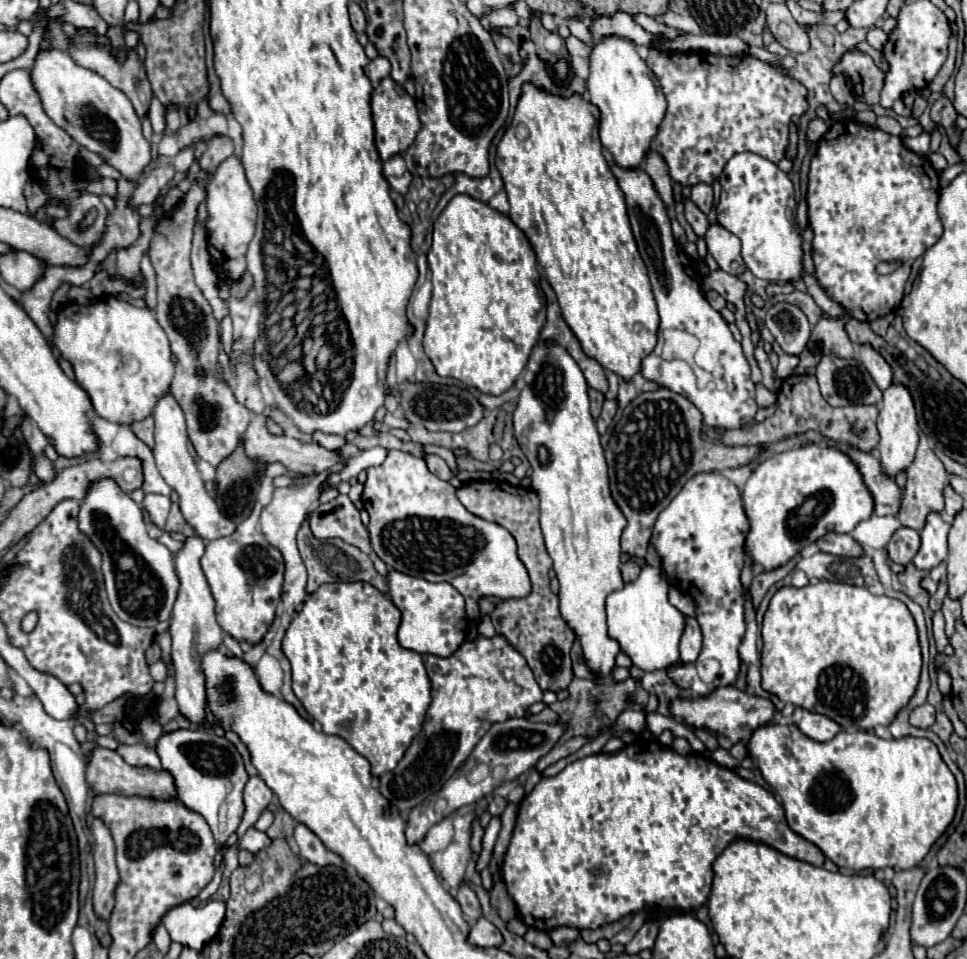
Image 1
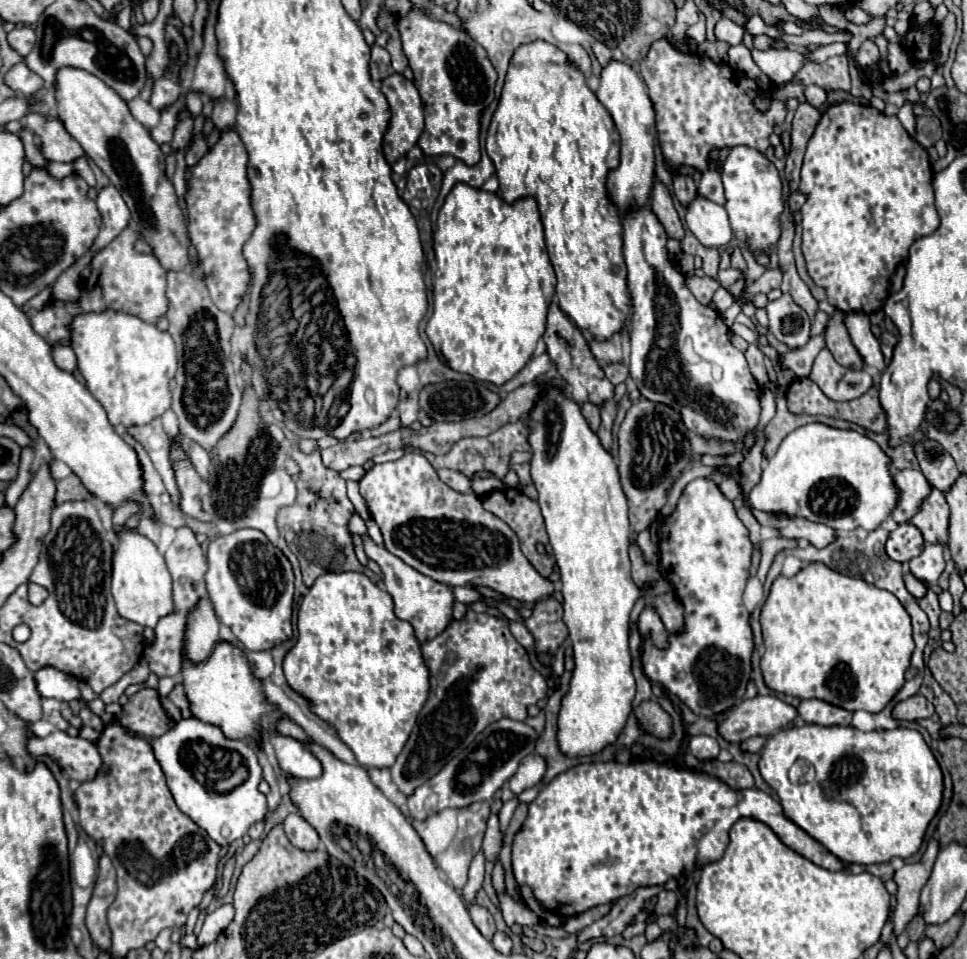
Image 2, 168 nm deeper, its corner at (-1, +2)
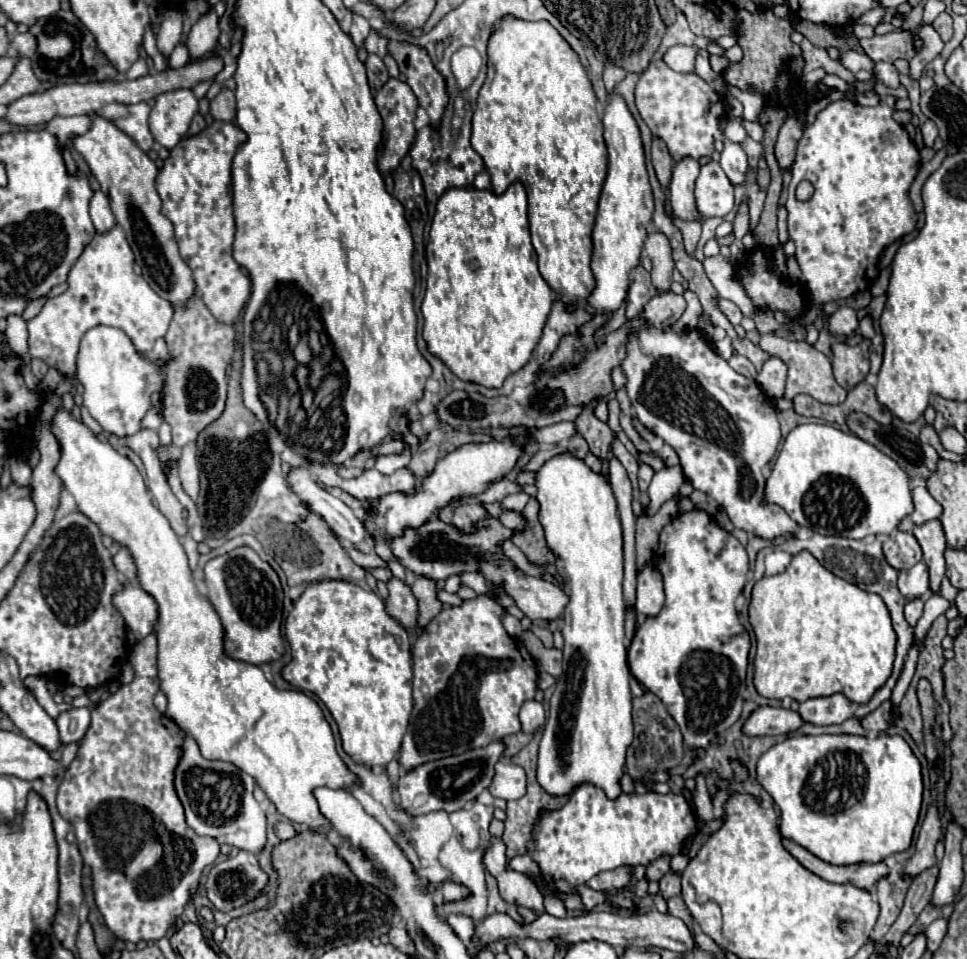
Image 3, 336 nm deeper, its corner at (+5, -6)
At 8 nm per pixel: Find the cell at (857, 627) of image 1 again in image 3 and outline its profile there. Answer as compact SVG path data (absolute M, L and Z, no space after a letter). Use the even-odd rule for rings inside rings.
M800 552L796 556L792 556L790 566L786 568L786 572L776 574L776 576L764 576L762 580L758 580L754 584L752 590L752 602L750 602L750 624L754 628L756 634L756 642L758 642L758 652L754 658L754 684L758 694L762 694L764 698L776 698L782 700L786 696L790 696L792 700L798 702L806 702L808 698L820 698L820 696L832 696L832 694L844 694L850 702L854 704L866 704L876 690L880 690L886 680L892 674L894 668L894 658L896 658L896 632L892 628L892 618L890 612L884 604L884 600L878 594L868 594L864 590L860 590L858 586L844 582L842 578L834 576L832 572L828 572L824 566L818 564L818 560L814 556L810 556L810 552Z

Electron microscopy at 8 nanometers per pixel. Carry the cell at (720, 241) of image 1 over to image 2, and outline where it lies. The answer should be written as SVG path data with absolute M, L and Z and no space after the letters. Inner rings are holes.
M696 194L686 208L686 224L694 236L708 248L718 248L732 238L728 214L724 206Z

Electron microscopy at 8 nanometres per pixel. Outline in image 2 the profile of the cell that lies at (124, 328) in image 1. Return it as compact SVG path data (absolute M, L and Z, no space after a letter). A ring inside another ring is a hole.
M104 310L100 314L82 314L76 316L72 322L72 350L78 358L78 370L82 372L88 390L96 400L102 404L102 408L108 414L108 420L112 426L124 424L136 426L136 424L148 424L150 420L162 416L172 402L170 394L170 380L176 374L176 346L168 332L160 332L154 324L142 322L136 316Z

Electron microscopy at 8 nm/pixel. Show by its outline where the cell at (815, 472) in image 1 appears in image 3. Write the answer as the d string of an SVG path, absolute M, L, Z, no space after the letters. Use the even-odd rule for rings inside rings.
M802 424L786 436L776 464L766 480L764 502L778 504L792 520L816 534L846 536L856 540L868 534L890 534L896 530L898 522L914 510L908 474L872 444L828 424Z

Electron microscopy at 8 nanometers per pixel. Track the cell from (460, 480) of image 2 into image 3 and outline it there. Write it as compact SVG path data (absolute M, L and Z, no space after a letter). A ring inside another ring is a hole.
M460 504L460 506L454 508L452 522L458 528L466 528L466 532L470 532L470 524L474 524L474 520L480 520L486 514L488 512L480 504Z

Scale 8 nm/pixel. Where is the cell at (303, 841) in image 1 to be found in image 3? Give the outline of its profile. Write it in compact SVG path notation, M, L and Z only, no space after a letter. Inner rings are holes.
M278 822L276 826L274 826L274 832L276 832L276 836L280 838L280 840L290 840L290 838L294 838L296 836L296 830L294 830L294 826L292 826L292 822Z

